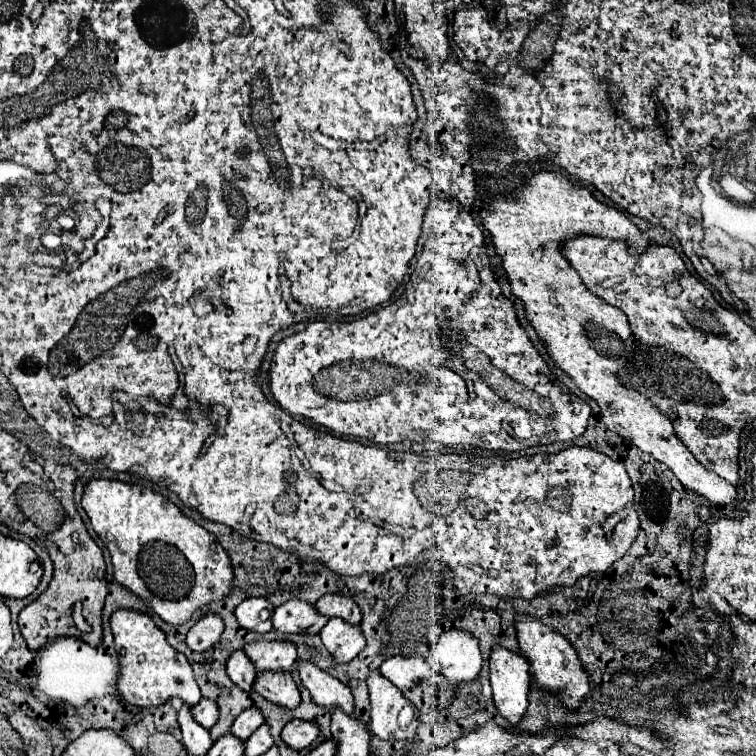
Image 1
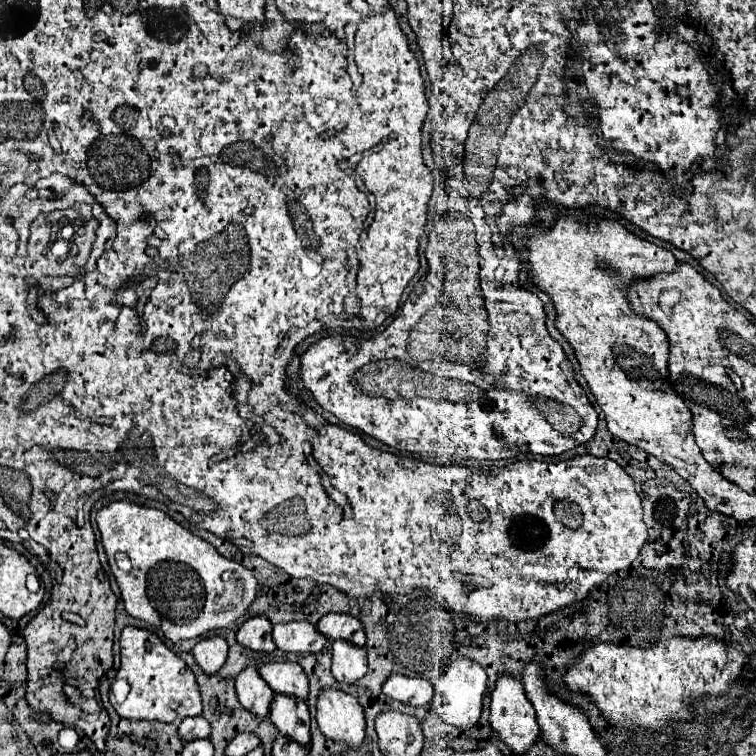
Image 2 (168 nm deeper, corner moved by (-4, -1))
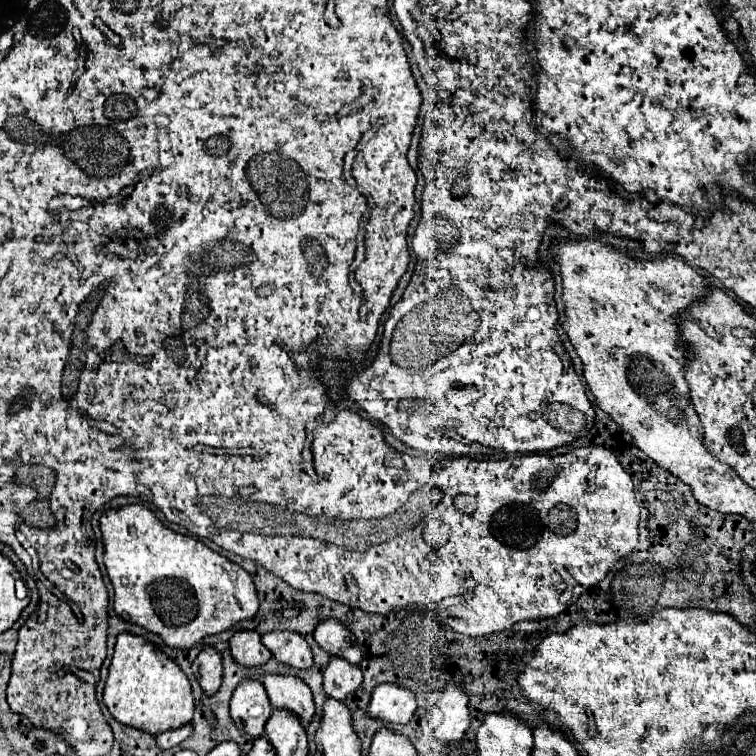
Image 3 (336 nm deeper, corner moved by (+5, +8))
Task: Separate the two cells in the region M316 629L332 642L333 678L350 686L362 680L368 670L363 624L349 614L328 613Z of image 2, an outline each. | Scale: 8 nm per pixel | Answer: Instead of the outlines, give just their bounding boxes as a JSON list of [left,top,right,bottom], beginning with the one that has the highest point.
[[316,613,366,648],[332,640,367,686]]

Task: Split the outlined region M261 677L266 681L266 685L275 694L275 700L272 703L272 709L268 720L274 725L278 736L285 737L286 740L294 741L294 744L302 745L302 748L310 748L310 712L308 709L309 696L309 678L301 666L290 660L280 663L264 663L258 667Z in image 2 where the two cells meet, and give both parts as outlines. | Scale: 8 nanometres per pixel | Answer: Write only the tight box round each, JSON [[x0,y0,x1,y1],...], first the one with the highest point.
[[258,660,309,702],[268,694,310,748]]

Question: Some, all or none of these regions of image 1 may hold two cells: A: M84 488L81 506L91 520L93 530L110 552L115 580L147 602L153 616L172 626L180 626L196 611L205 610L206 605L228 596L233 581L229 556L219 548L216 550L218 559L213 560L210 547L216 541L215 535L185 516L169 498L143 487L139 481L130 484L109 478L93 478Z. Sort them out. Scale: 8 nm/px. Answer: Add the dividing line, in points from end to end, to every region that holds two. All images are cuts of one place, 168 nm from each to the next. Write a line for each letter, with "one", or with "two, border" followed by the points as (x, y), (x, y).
A: one

